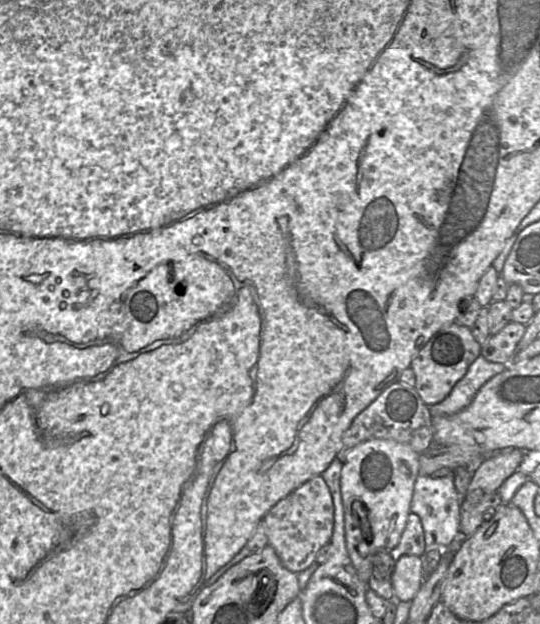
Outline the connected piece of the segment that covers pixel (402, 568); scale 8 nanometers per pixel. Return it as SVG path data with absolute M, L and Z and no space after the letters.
M402 555L391 574L391 586L396 601L412 601L422 583L422 558Z

